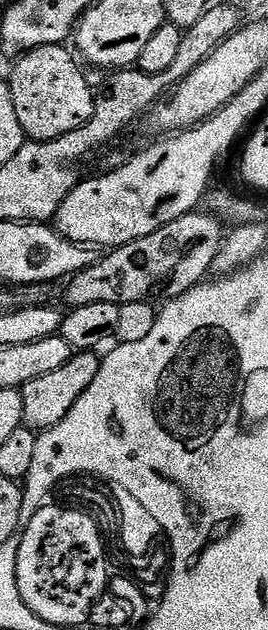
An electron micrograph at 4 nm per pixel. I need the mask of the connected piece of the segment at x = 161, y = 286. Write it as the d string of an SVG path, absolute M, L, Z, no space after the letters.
M192 212L181 216L173 220L173 224L165 224L149 236L141 236L141 240L114 247L92 266L71 275L65 286L66 305L74 308L104 302L121 307L134 302L151 302L162 294L167 300L179 298L212 273L211 265L224 237L224 224L209 214Z

